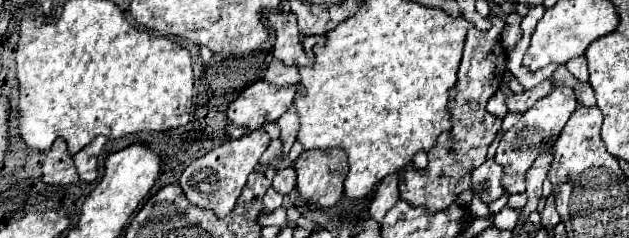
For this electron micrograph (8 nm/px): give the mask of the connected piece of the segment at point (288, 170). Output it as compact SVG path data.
M291 166L279 168L273 178L273 190L279 194L289 194L295 188L295 170Z

